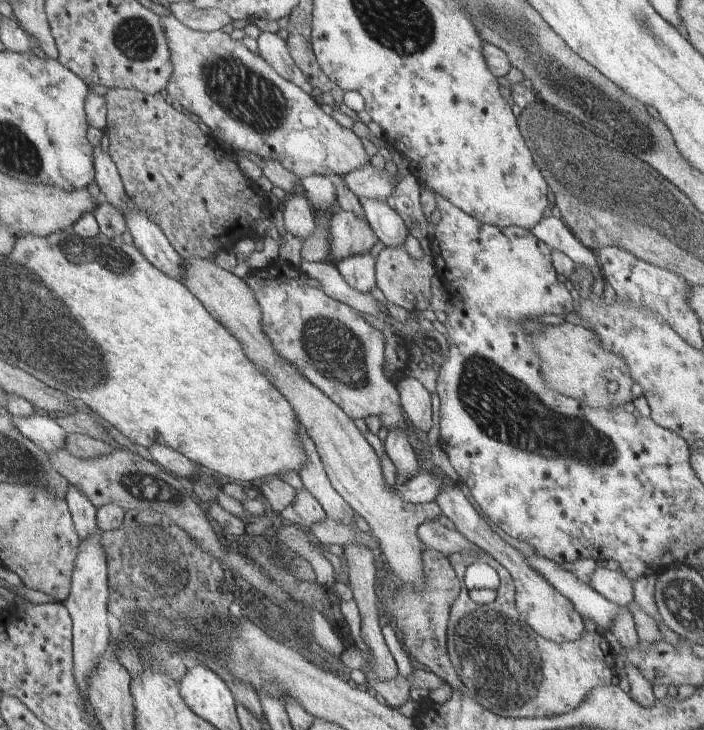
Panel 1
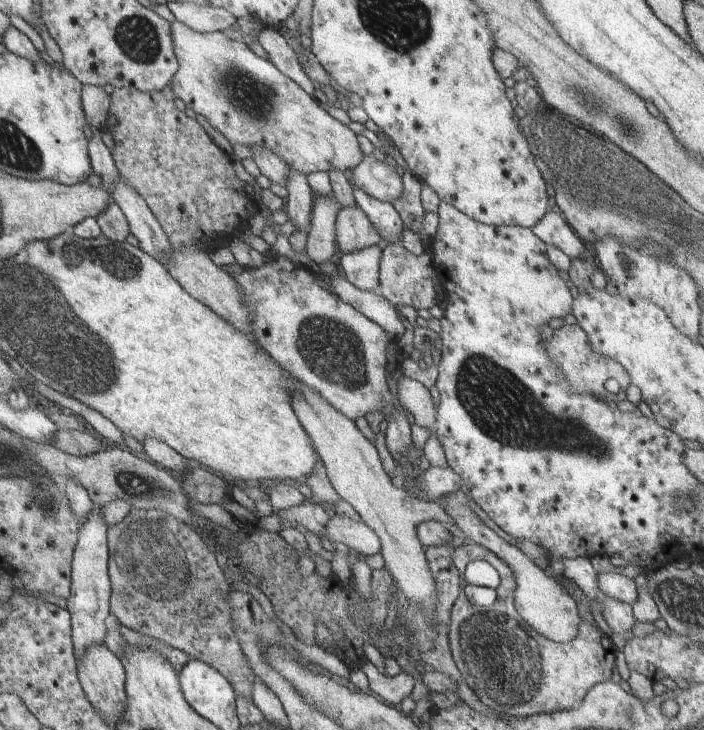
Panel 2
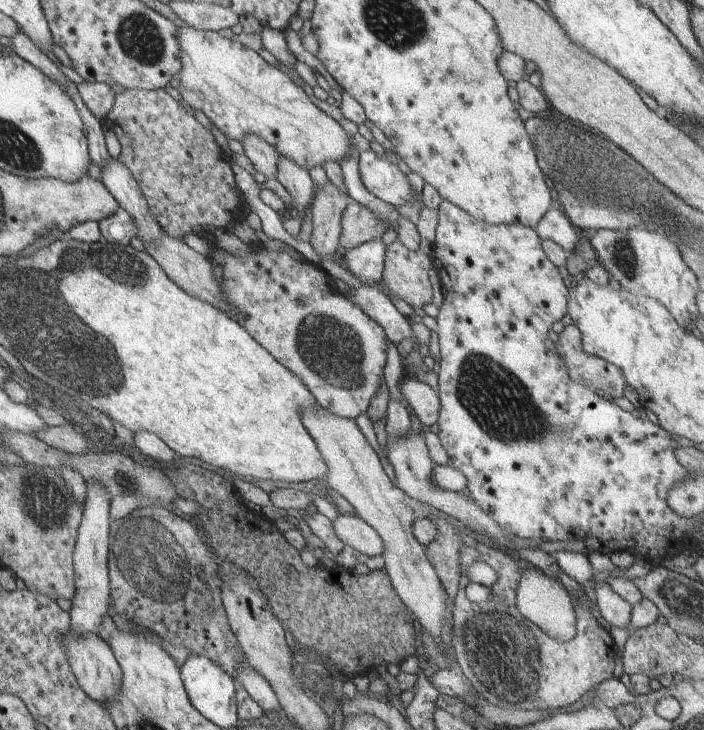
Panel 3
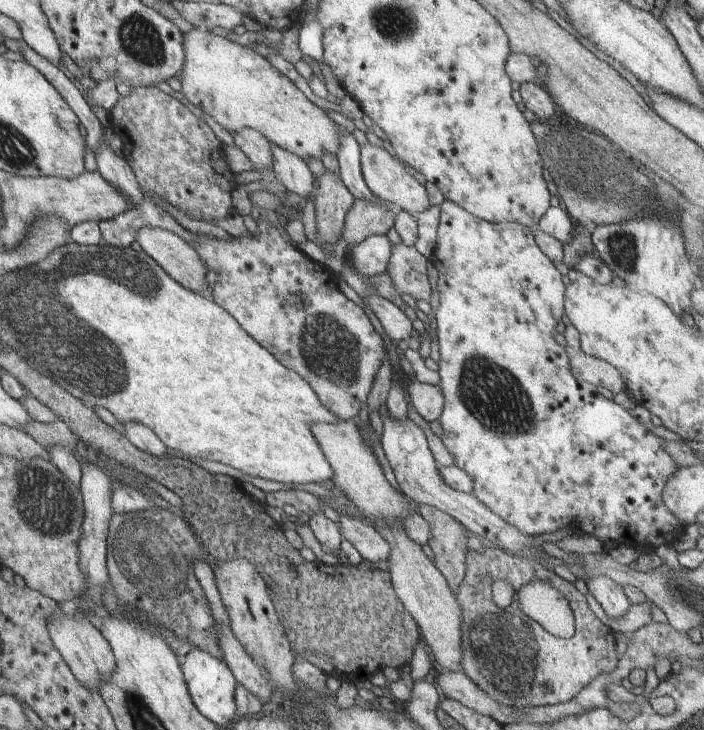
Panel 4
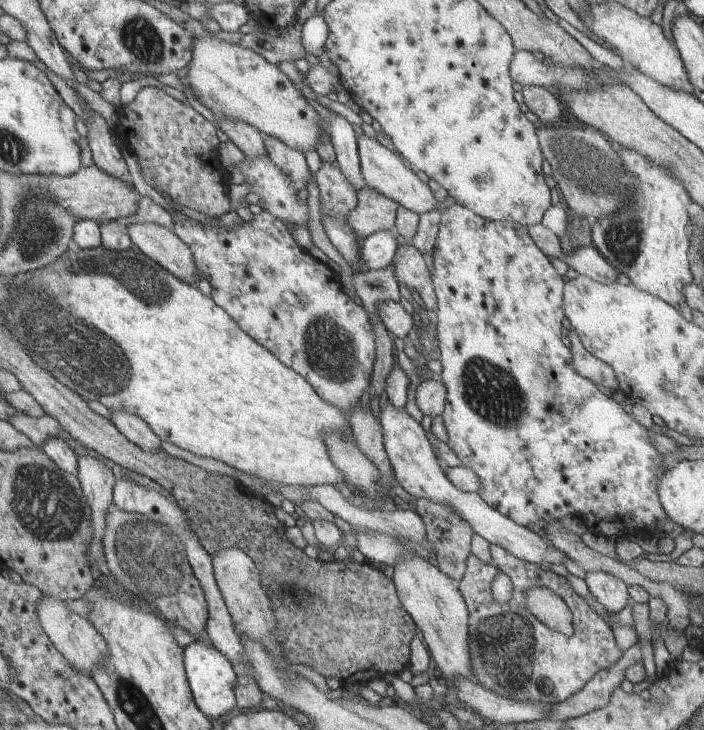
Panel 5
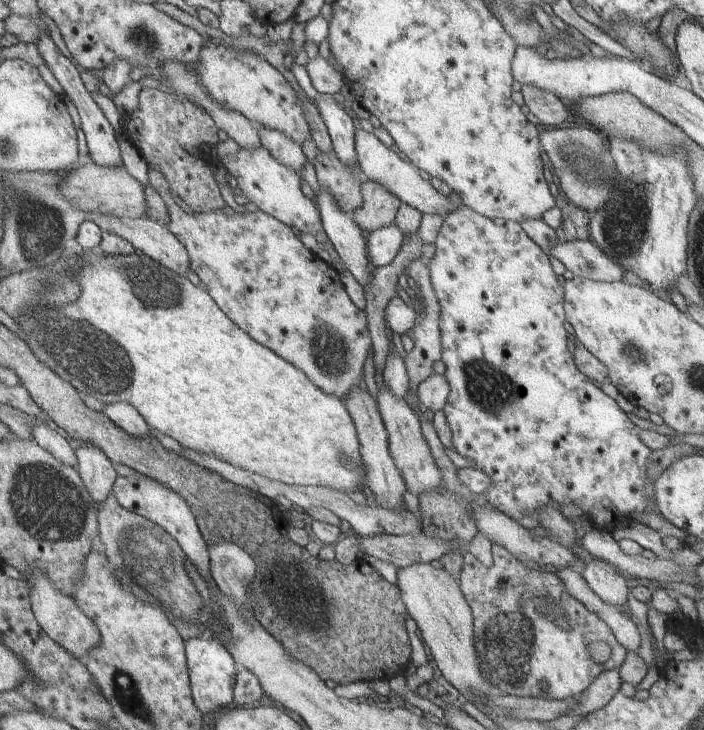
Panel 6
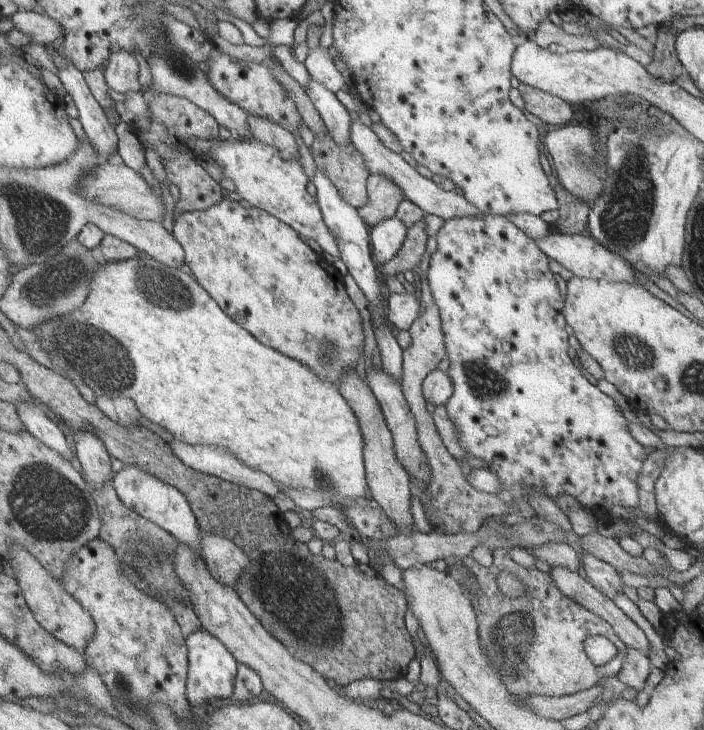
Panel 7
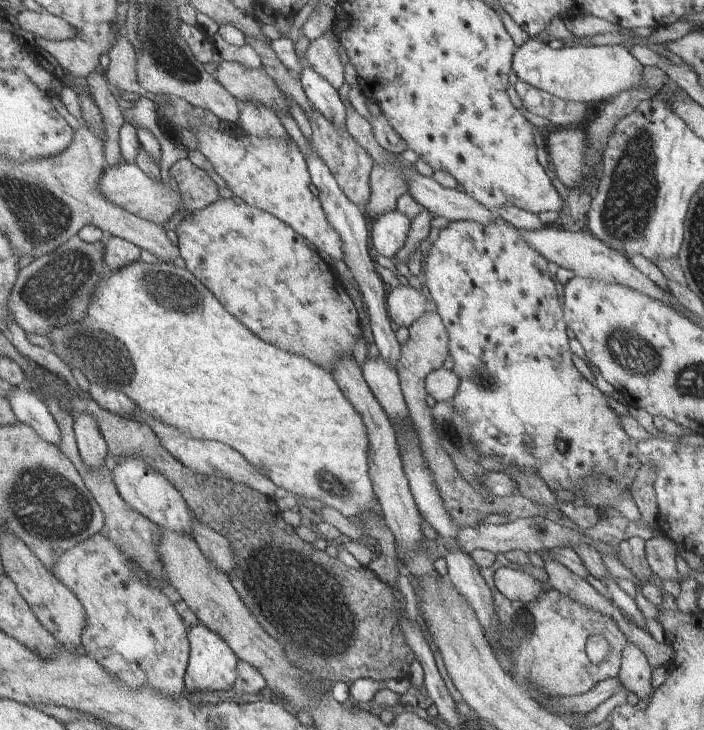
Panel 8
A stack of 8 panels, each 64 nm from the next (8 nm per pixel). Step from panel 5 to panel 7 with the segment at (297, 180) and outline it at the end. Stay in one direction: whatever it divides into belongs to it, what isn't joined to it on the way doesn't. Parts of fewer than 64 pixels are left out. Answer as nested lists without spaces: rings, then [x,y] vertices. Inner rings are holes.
[[[251,116],[248,119],[248,128],[254,139],[258,139],[262,144],[279,148],[280,154],[286,160],[300,160],[300,147],[294,139],[294,135],[288,132],[283,125],[276,124],[268,118]]]

